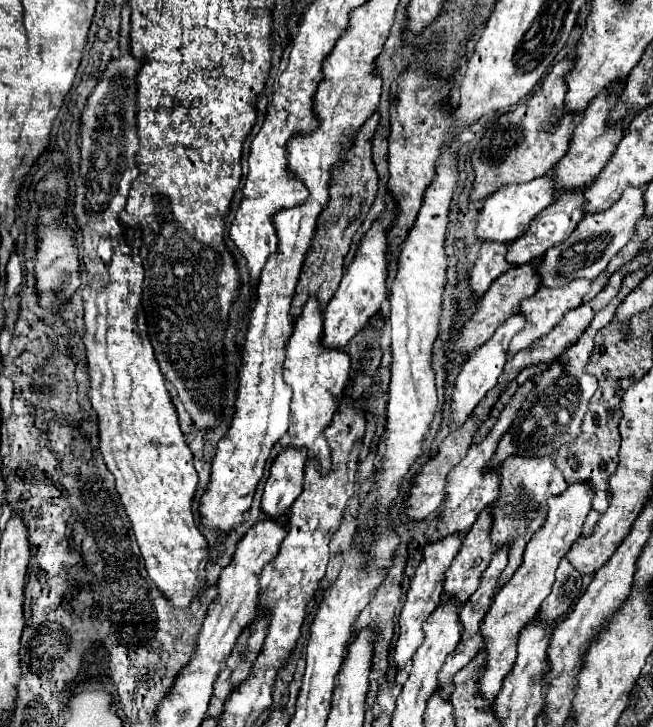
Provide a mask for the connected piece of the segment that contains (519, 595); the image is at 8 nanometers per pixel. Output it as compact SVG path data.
M572 483L572 485L568 485L568 489L564 493L548 499L550 511L548 511L544 527L534 535L534 539L530 539L530 543L526 545L526 551L524 551L522 565L512 575L512 579L498 591L498 595L494 597L492 607L488 609L486 617L482 619L480 635L484 639L486 659L484 659L480 675L478 675L476 695L480 699L484 699L486 705L494 703L506 673L514 665L516 641L518 641L518 635L520 635L522 627L526 627L526 623L530 619L534 619L542 601L546 599L546 595L550 595L552 583L554 583L554 571L556 571L560 559L566 555L570 545L582 535L582 525L584 525L586 515L592 509L590 501L592 501L592 495L594 495L594 493L588 493L584 489L586 489L584 483Z

